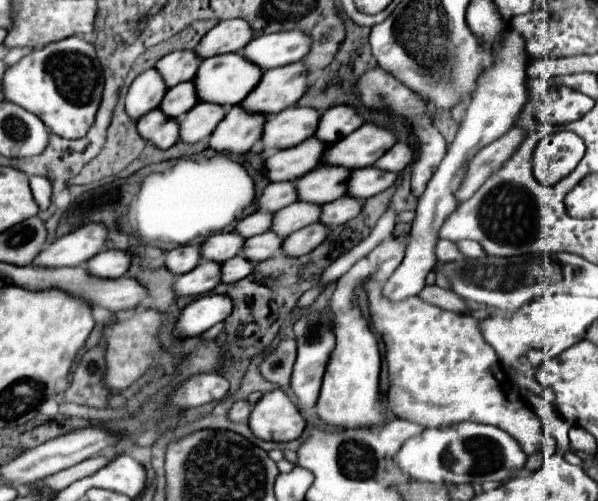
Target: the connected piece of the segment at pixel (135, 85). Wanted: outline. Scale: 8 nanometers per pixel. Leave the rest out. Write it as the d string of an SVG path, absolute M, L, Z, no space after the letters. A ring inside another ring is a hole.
M149 69L149 71L141 73L131 83L131 87L127 91L127 97L125 97L125 113L133 121L141 119L145 113L153 111L161 103L165 91L167 91L167 87L165 87L161 75L155 69Z

